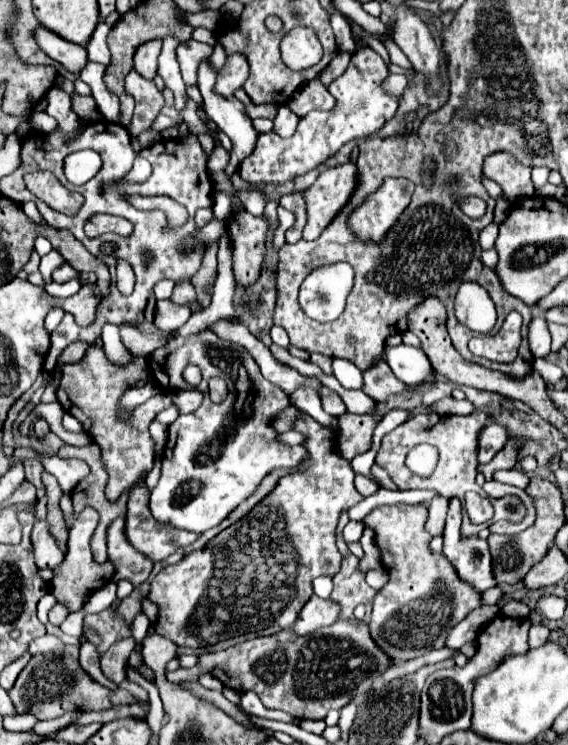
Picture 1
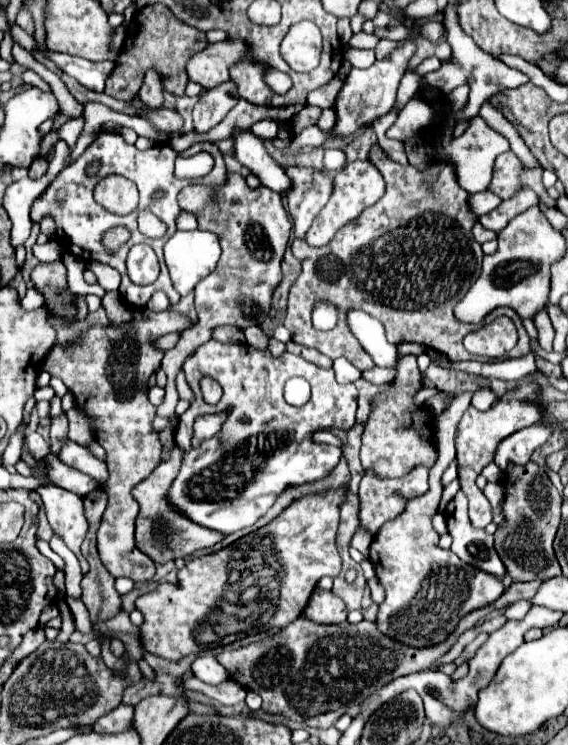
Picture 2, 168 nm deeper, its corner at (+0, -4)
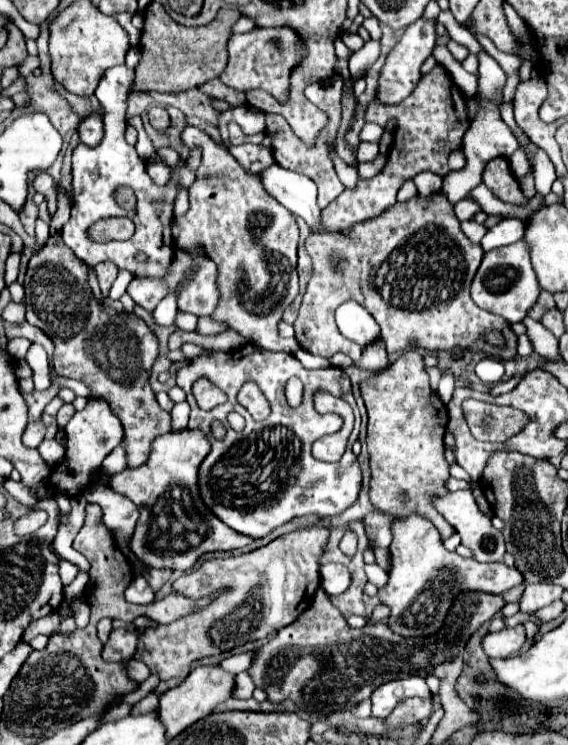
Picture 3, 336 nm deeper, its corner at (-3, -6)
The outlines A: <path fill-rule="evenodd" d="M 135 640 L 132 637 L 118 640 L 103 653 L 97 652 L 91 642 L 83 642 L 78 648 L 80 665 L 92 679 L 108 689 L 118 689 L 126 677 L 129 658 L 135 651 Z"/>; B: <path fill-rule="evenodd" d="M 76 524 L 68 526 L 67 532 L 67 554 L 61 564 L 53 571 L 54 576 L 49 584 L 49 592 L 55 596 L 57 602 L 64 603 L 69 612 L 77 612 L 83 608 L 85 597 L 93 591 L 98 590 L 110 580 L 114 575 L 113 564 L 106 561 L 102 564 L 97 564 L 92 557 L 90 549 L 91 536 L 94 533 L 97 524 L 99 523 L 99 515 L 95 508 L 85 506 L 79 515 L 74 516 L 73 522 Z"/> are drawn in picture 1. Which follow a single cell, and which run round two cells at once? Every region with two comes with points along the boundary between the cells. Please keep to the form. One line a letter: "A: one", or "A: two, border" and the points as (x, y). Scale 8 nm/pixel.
A: two, border (101, 653), (99, 657), (100, 669), (117, 685)
B: one

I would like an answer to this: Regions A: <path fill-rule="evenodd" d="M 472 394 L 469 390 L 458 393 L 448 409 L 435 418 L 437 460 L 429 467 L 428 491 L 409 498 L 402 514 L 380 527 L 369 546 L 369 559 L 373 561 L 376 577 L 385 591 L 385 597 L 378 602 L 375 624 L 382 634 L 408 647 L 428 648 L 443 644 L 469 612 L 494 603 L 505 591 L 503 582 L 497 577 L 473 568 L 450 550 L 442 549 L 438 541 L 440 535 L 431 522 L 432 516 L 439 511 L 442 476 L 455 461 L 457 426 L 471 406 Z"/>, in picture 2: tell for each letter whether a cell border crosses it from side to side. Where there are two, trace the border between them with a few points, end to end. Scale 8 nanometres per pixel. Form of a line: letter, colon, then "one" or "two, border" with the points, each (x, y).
A: one

